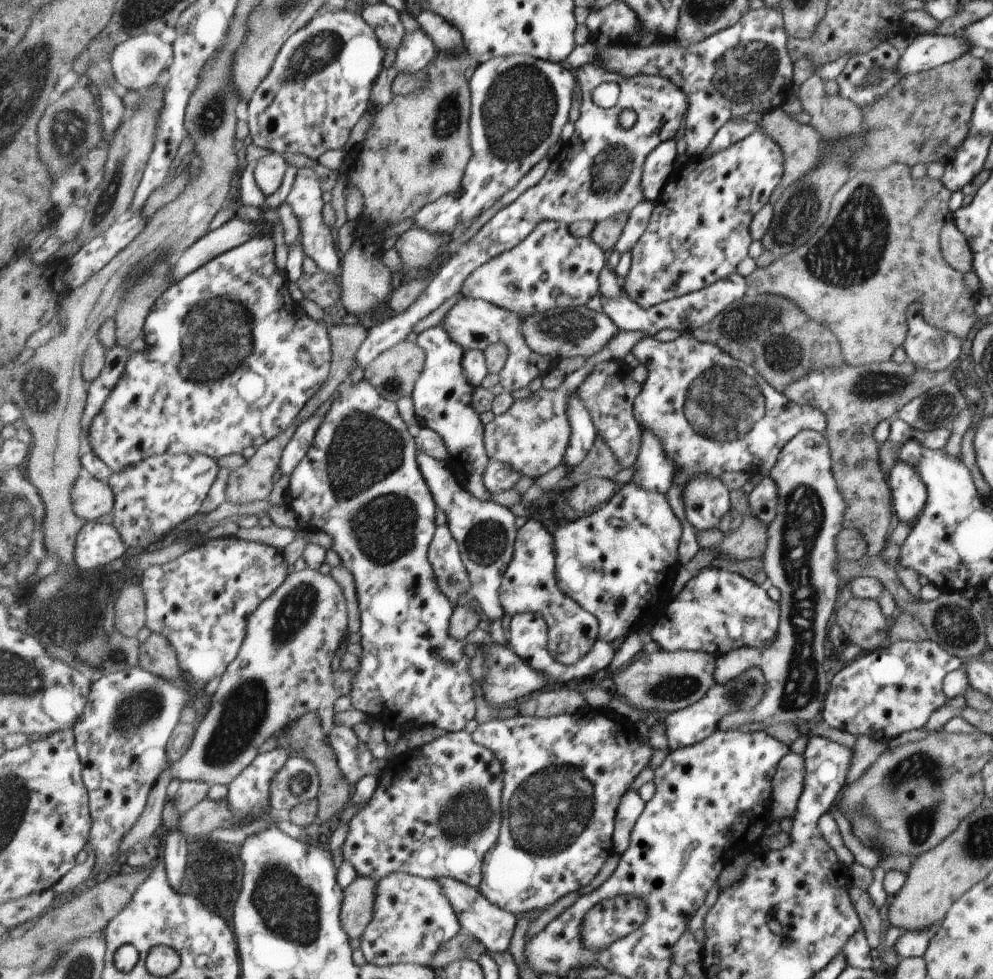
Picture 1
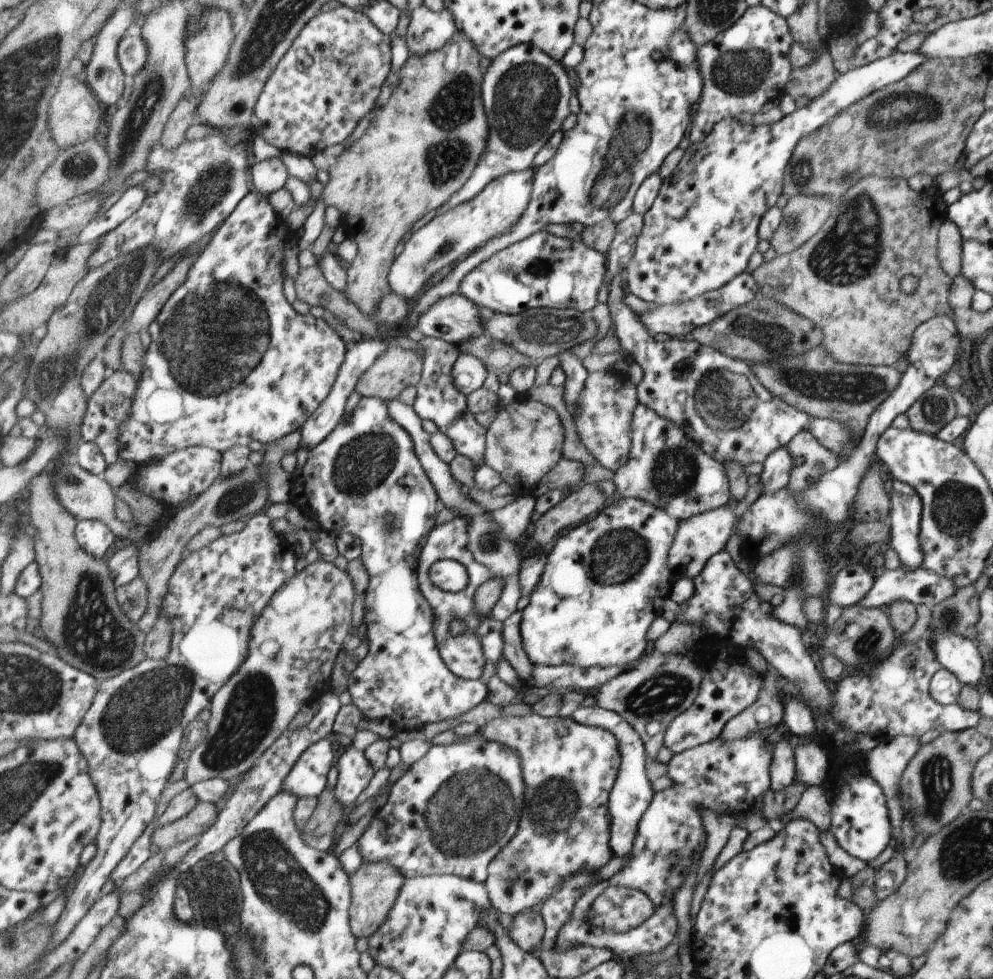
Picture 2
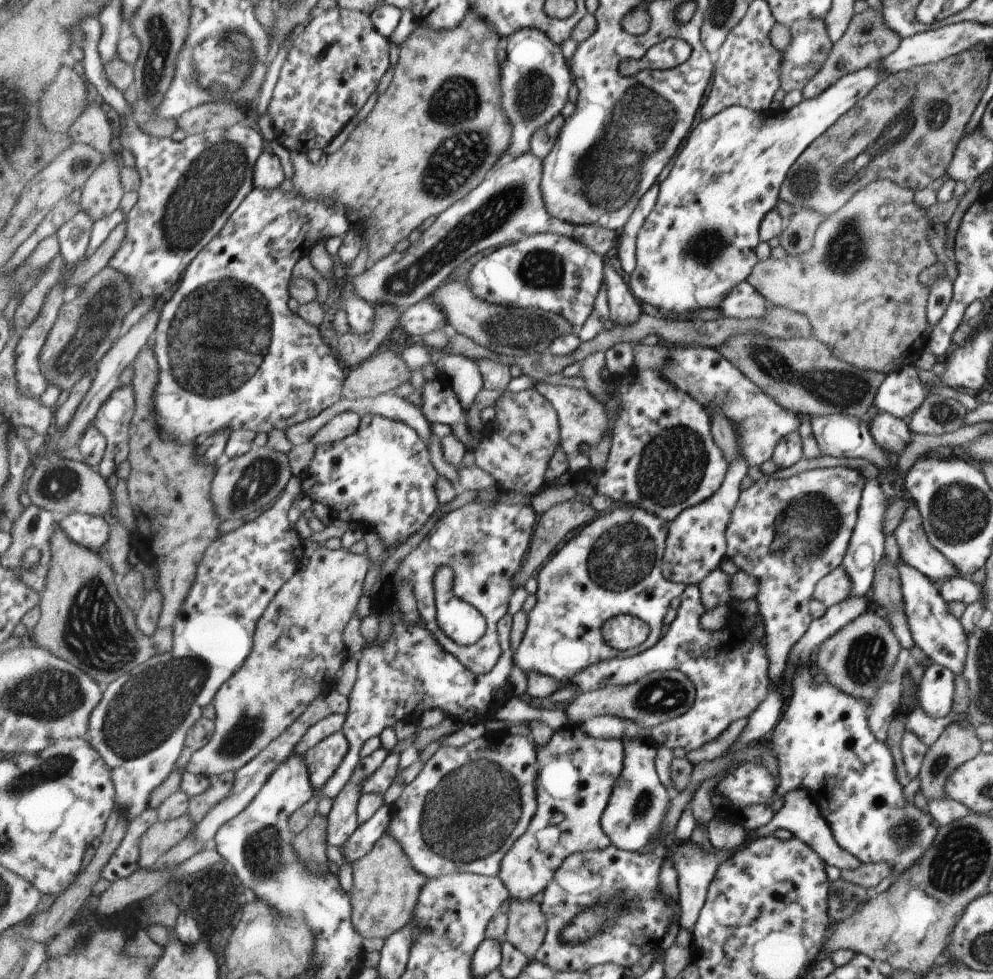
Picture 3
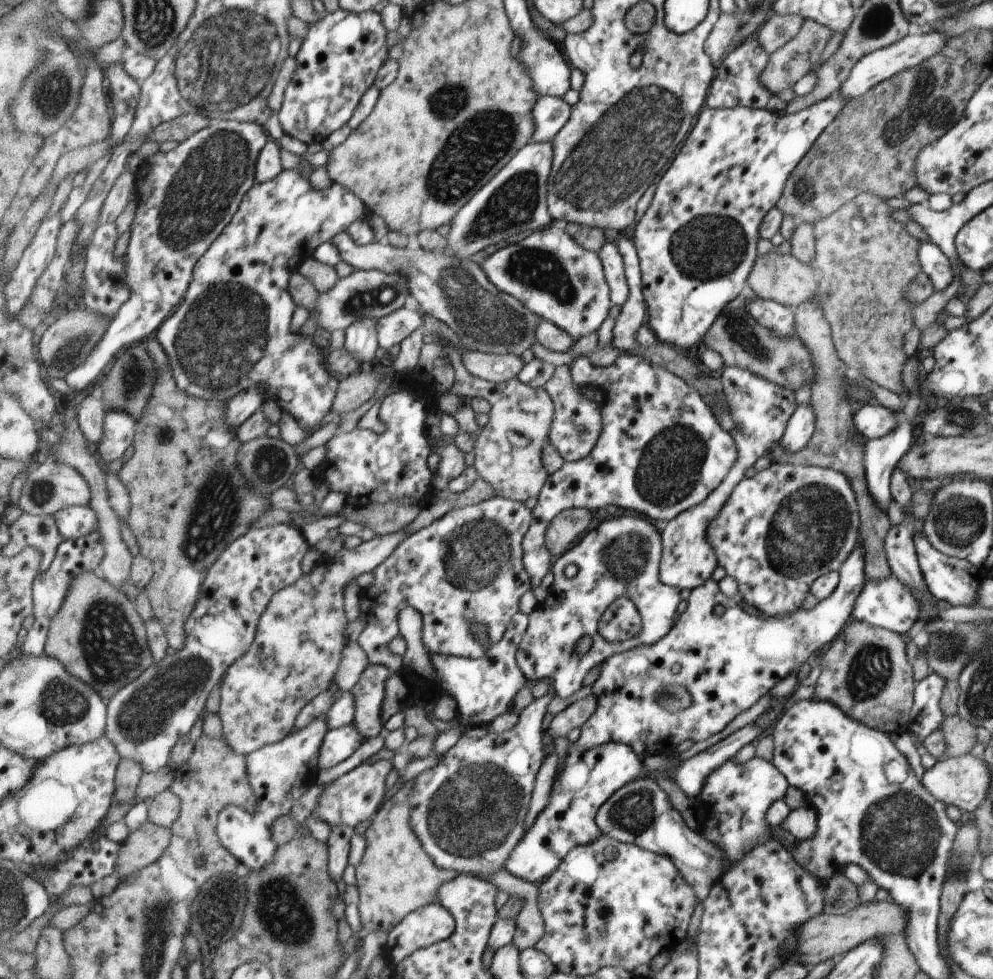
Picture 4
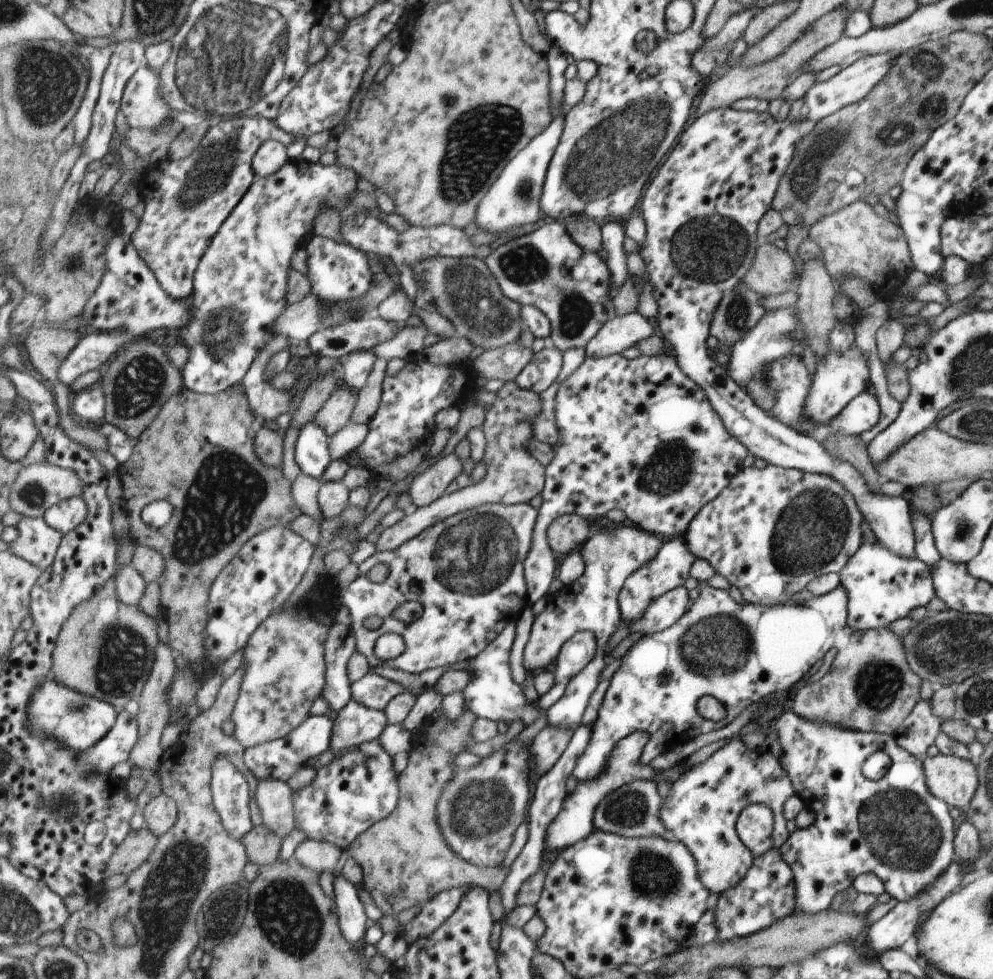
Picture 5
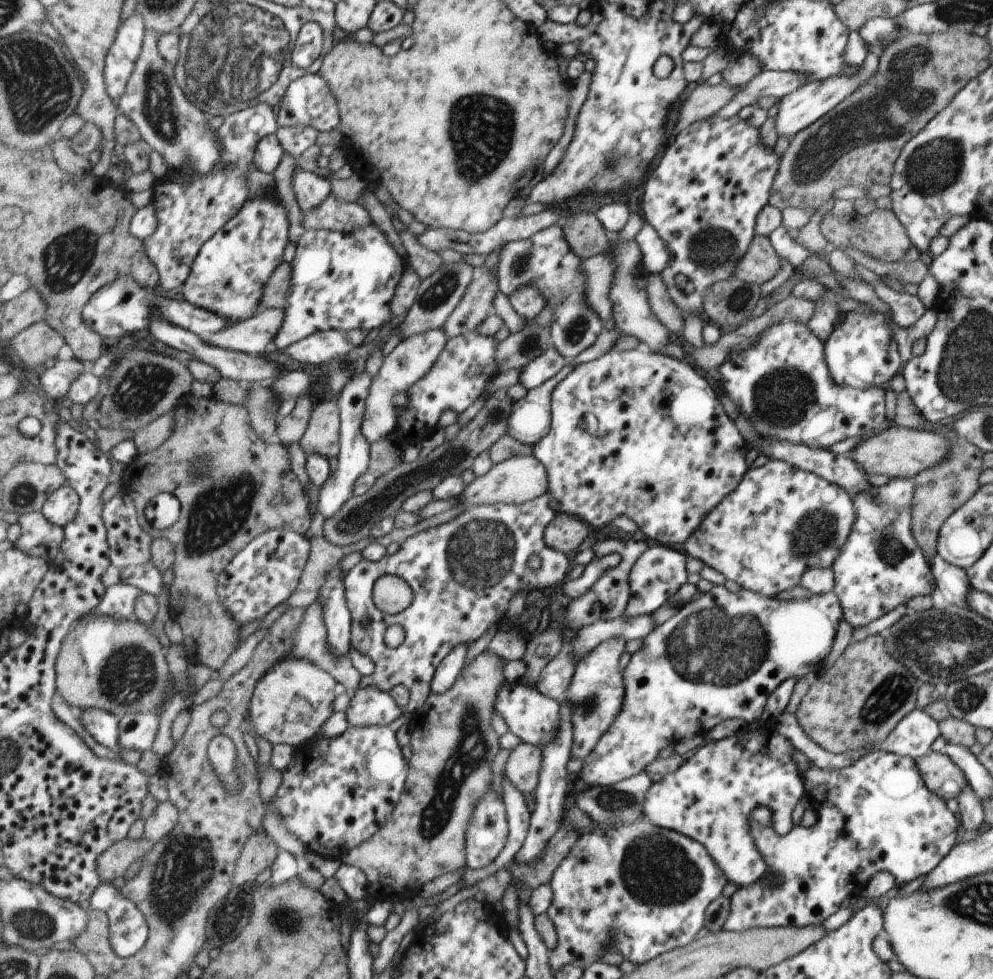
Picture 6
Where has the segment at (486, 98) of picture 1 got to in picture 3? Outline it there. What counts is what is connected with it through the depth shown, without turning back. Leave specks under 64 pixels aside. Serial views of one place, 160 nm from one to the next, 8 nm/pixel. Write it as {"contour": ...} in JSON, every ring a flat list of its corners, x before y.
{"contour":[[537,28,516,30,515,35,507,38,506,59,501,63,500,84,503,94,503,111,506,113,511,127,513,128,510,147,506,151,502,161,510,158,521,157,532,151,532,138,536,131,542,130,556,117,559,117,569,103,569,92,573,88,574,74,566,57,563,55,562,46,555,45,545,33]]}

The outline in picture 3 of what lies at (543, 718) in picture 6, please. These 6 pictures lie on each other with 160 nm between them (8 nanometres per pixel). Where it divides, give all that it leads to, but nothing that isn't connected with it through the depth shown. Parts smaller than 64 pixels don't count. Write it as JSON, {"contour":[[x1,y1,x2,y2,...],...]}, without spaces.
{"contour":[[400,608,393,614,395,632,379,646,365,646,358,655,358,677,352,690,350,709,346,716,343,732,350,747,338,771,320,792,323,797,337,798,350,781,357,764,362,759,363,745,371,738,380,737,387,728,399,721,406,721,413,714,421,716,421,704,425,702,425,712,441,710,462,726,486,724,495,719,495,713,513,695,511,668,515,667,511,650,511,628,513,616,507,614,499,622,502,656,489,674,475,674,457,656,447,652,421,622,407,624,401,616]]}

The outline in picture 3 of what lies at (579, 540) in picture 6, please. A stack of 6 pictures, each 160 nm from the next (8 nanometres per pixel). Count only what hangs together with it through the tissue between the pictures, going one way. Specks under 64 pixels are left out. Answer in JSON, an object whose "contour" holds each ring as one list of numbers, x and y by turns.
{"contour":[[579,497,575,502,561,502,551,507,546,513,539,515,538,524,536,525,529,554,527,554,526,562,523,563,523,568,519,572,519,576,515,576,513,584,523,587,525,582,535,576,539,572,539,568,555,554,555,550,569,538,569,534,573,534,577,528,583,528,595,521,595,508,589,502,583,502]]}

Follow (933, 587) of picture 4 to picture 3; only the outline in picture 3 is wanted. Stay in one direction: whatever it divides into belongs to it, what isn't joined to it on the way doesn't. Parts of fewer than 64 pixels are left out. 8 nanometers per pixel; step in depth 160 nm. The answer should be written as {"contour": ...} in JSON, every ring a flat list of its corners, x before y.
{"contour":[[913,500,892,534,897,542,899,558,923,574,929,582,939,584,945,578,960,576,955,564,951,564,927,541,922,530,922,518]]}

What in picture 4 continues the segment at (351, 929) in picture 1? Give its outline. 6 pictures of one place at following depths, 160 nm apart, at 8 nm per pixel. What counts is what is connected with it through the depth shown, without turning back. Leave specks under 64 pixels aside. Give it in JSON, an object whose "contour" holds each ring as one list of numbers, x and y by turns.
{"contour":[[414,781,403,784,382,806,365,831,368,847,355,870,360,890,360,917,367,932,390,932,414,910,437,903,442,886,459,876,457,871,448,871,436,865,411,828,414,808,410,804,410,796,413,787]]}

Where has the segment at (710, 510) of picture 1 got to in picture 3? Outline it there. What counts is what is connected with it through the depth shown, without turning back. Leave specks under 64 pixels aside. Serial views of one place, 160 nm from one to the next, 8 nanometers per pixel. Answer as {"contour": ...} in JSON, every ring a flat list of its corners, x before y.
{"contour":[[631,366,623,374,611,374,610,379,619,384,619,420,615,424,613,442,602,469,590,468,577,475,578,496,589,501,595,494,611,498,621,505,641,508,670,523,687,508,710,499,726,479,727,466,722,450,715,444,710,432,710,417,695,398,681,392,675,384,663,380,658,371,637,370]]}

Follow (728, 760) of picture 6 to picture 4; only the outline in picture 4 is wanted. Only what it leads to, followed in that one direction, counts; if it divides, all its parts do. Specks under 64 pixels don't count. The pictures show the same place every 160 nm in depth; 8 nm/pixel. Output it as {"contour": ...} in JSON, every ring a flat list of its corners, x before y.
{"contour":[[757,757,743,764,736,764,729,760,708,776,698,794,697,802,703,804,703,807,707,805,707,811,714,822,711,828,699,830,697,834,705,836,708,841,719,845,726,852,730,860,730,866,727,869,734,867,746,852,775,836,763,815,772,802,782,800,787,786,786,777,778,771,778,768,775,768,772,762]]}

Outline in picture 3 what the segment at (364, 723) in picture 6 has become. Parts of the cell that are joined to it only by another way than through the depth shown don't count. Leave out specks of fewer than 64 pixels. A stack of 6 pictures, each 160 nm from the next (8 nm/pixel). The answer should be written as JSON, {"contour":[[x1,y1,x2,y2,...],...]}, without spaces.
{"contour":[[343,730,328,736,321,743,310,748,304,759,309,769,311,784,319,792,330,782,345,758,350,744]]}

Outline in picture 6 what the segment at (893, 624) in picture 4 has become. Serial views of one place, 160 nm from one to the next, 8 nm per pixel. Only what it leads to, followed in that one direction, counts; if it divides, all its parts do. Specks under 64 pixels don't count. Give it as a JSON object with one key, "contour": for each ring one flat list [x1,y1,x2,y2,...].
{"contour":[[889,479,888,484,873,487,867,493,852,496,852,504,858,518,851,528,846,544,830,567,834,574,832,591,842,603,845,622,852,628,862,627,881,618,895,606,905,604,913,596,935,596,938,584,931,572,930,560,921,552,913,538,911,522,911,499,914,487,912,479]]}

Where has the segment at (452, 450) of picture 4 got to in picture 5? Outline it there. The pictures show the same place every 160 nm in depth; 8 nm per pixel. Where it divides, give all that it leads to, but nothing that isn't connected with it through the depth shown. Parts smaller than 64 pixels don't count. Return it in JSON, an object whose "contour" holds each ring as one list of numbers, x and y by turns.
{"contour":[[453,452,440,458,432,467,415,477,409,488,417,508,440,499,462,472,463,460]]}

